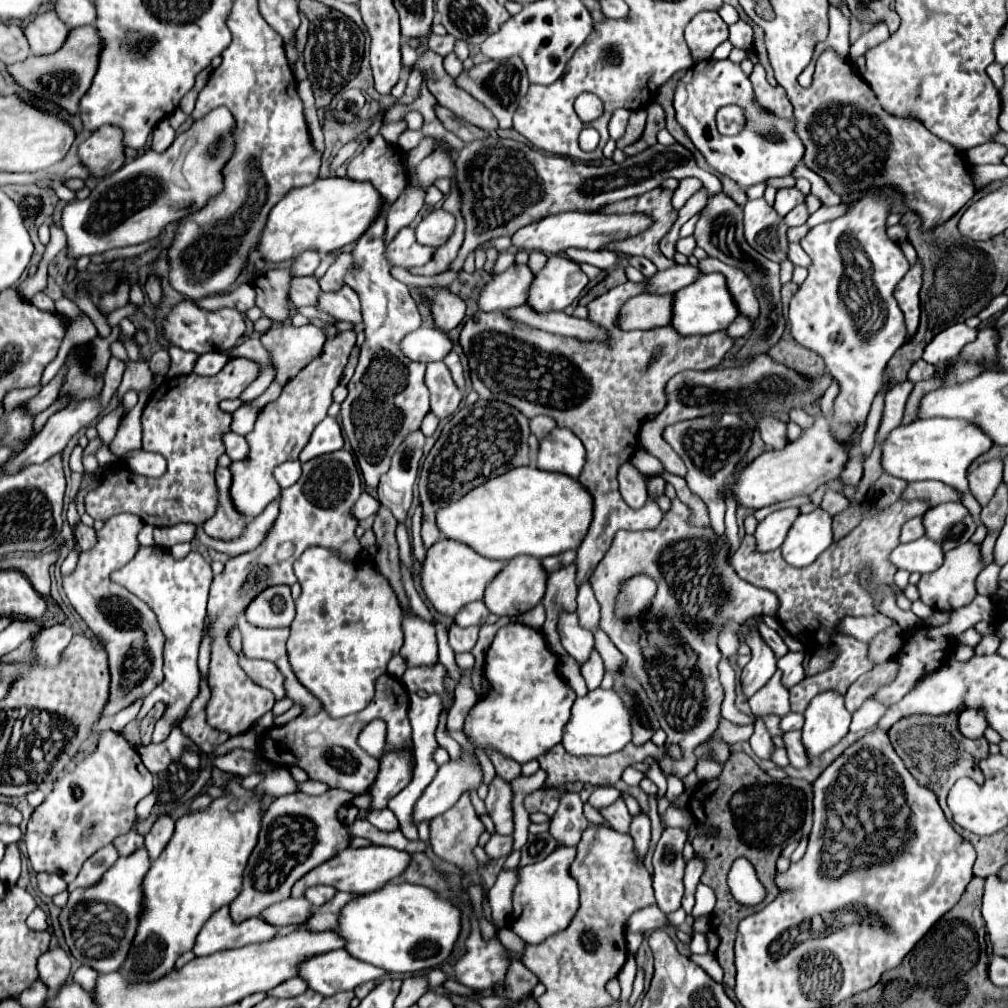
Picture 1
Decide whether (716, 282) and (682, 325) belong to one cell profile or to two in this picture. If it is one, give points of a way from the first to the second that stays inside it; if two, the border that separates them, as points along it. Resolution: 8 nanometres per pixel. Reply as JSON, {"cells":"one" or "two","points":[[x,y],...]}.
{"cells":"one","points":[[683,320]]}

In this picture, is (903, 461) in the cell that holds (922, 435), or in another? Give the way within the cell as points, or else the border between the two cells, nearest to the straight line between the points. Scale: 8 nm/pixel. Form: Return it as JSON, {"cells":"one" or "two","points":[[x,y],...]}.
{"cells":"one","points":[[916,449]]}

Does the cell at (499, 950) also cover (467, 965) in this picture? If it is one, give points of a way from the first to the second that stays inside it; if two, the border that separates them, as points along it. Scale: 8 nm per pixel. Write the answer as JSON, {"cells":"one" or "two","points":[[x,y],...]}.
{"cells":"one","points":[[483,957]]}

